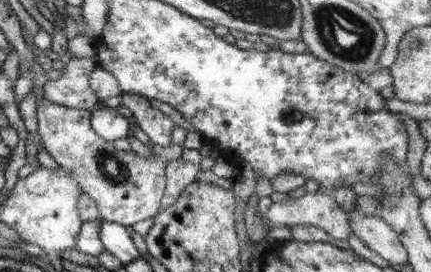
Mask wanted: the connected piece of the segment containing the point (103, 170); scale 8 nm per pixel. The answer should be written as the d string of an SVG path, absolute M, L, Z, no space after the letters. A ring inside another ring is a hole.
M48 100L37 105L37 119L38 135L44 150L70 172L82 192L96 201L102 221L128 227L157 215L168 183L168 163L181 158L183 145L173 140L166 147L150 144L150 158L139 157L132 150L117 151L93 130L91 112L67 108Z

